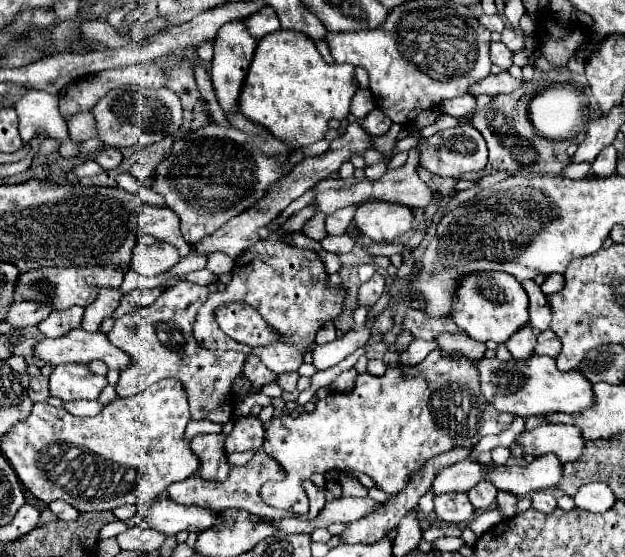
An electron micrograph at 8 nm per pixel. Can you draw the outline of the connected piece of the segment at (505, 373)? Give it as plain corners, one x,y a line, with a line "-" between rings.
531,356
529,360
507,360
481,358
475,364
481,378
481,392
497,412
509,412
513,416
543,416
553,412
575,414
593,406
591,382
585,376
579,376
577,370
561,372
555,366
555,360
549,356

